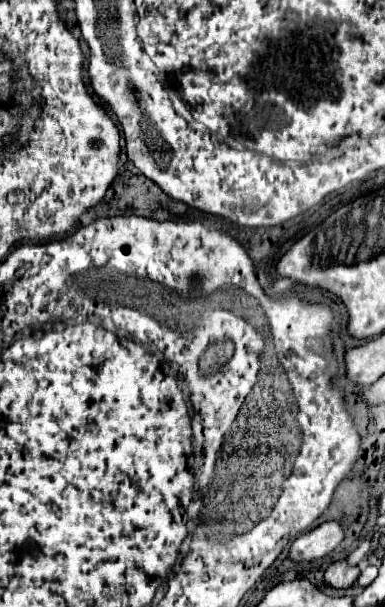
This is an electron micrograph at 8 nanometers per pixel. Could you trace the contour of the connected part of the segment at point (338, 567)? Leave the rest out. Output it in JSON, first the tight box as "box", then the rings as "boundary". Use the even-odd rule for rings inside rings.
{"box":[324,559,360,589],"boundary":[[[342,559],[342,561],[332,563],[332,565],[326,569],[324,579],[326,579],[326,583],[328,583],[330,587],[336,587],[336,589],[348,589],[348,587],[352,587],[352,585],[356,583],[358,575],[360,575],[358,565],[350,565],[348,561]]]}

